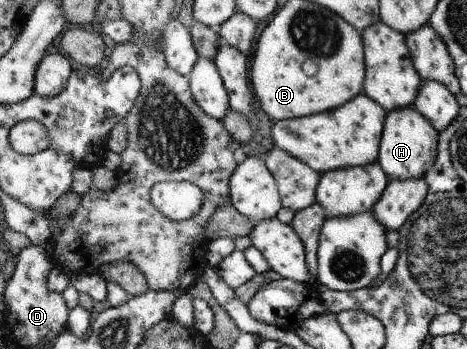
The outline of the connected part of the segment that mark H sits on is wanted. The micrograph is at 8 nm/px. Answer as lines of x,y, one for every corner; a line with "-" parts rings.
414,105
389,111
383,123
377,158
377,162
384,168
389,181
424,177
425,173
432,169
433,163
436,163
437,157
439,157
439,132
433,127
433,123
429,123
425,115
421,115

